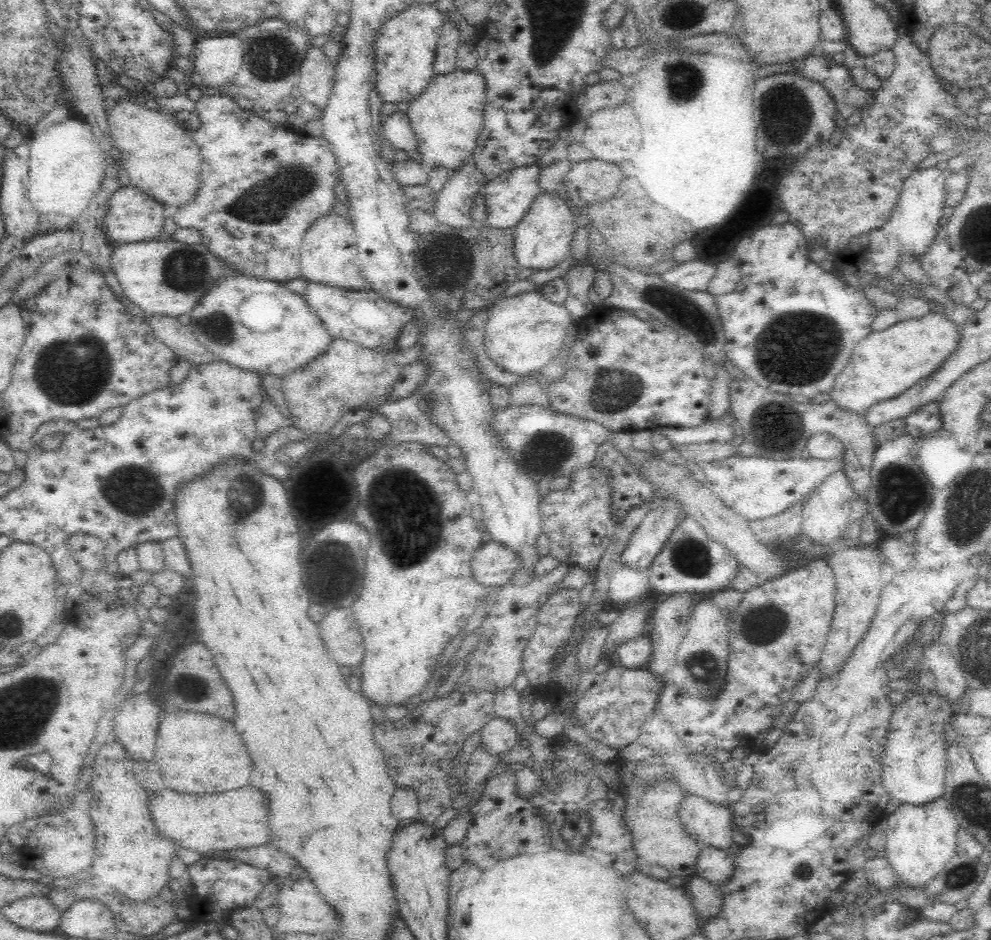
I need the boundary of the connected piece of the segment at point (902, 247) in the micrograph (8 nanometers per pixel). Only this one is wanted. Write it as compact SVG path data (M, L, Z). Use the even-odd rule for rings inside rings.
M947 166L916 169L904 181L898 202L880 228L854 236L838 252L831 263L840 279L855 289L866 285L886 285L902 289L898 270L904 255L919 261L932 244L948 215L945 206Z

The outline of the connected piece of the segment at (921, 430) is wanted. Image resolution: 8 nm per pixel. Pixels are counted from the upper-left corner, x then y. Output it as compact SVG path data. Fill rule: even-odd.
M939 400L925 404L912 414L905 416L906 433L915 439L931 436L942 428L943 420L939 409Z

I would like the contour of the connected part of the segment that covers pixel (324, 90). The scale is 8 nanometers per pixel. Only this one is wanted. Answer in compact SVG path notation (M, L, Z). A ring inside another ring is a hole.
M311 46L301 66L295 99L306 100L323 112L333 89L334 68L329 48Z

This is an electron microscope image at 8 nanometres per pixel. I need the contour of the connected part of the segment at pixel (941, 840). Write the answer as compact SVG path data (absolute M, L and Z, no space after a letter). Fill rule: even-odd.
M944 797L923 805L901 803L886 819L885 848L881 854L892 865L898 884L902 886L923 888L961 850L957 842L960 826L954 816L952 804Z

